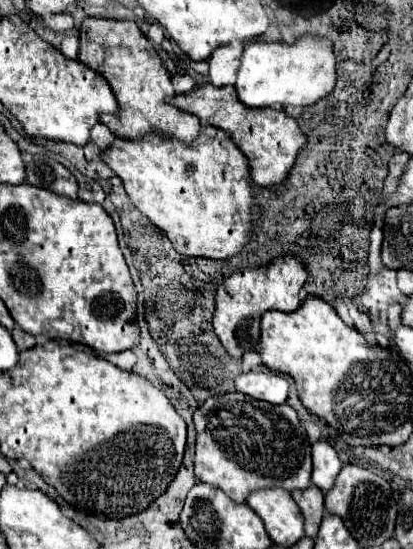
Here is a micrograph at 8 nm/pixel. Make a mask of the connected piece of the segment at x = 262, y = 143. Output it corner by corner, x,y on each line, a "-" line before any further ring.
195,86
191,92
175,94
169,102
189,114
195,114
203,124
211,124
225,130
227,136
235,142
235,146
245,154
251,168
251,180
259,186
271,186
285,180
297,158
297,152
307,142
305,134
297,126
297,120
287,116
283,110
249,108
241,104
239,96
235,94
235,86

